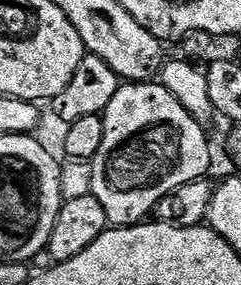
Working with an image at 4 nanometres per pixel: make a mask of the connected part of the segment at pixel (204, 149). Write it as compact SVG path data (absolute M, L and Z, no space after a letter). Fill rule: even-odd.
M125 83L115 91L115 99L111 99L103 114L103 144L91 162L91 196L103 203L110 226L128 227L144 222L163 195L208 174L205 172L209 169L209 141L201 129L202 124L160 83Z

